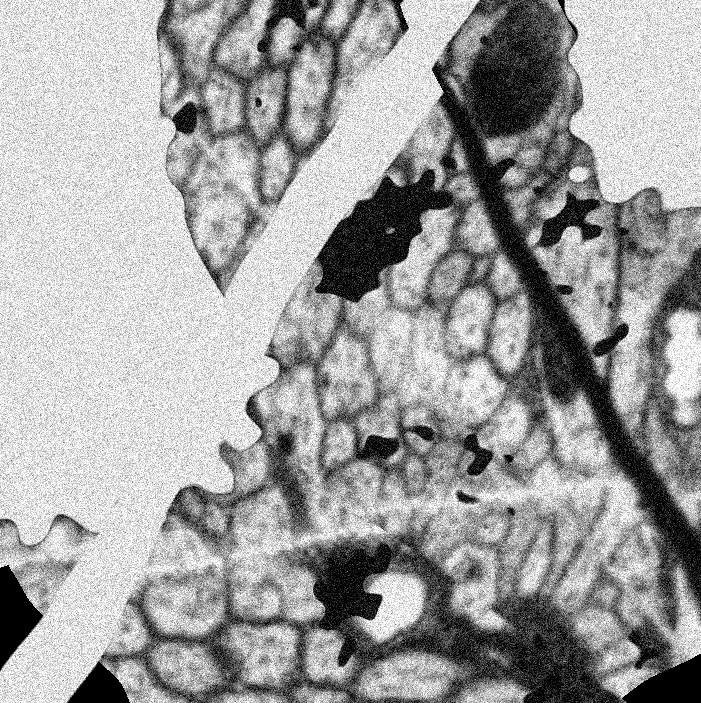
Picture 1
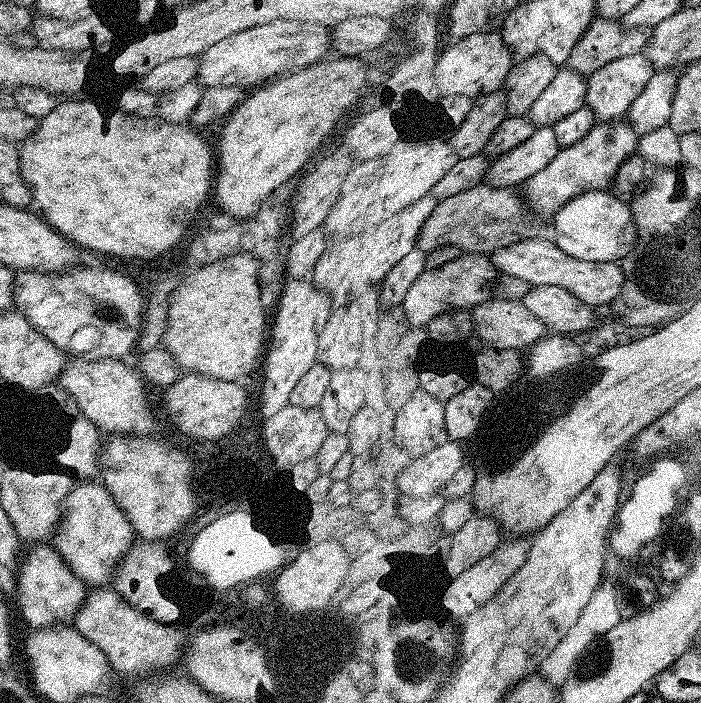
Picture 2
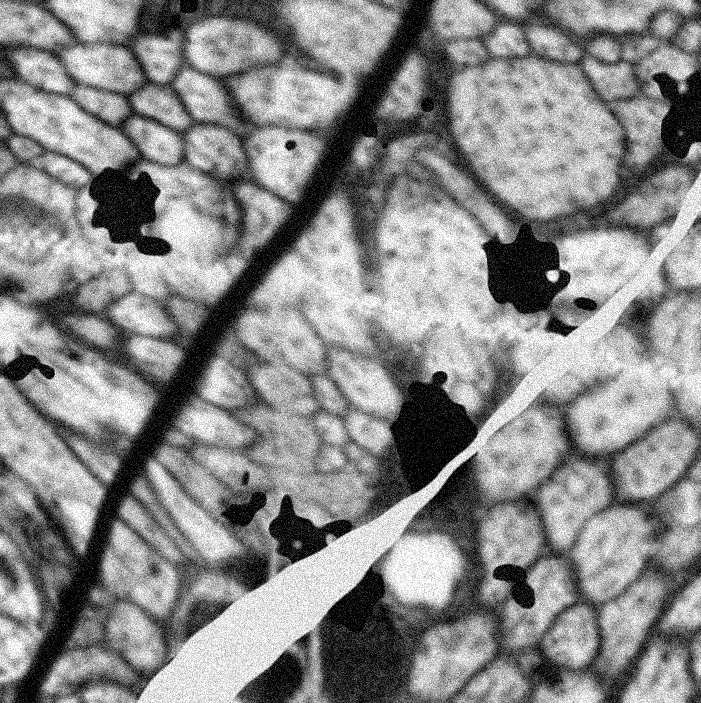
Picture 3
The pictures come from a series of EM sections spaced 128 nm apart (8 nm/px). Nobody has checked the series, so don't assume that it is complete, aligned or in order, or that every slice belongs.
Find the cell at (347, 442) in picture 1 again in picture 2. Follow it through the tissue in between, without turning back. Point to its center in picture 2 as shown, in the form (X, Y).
(309, 392)

